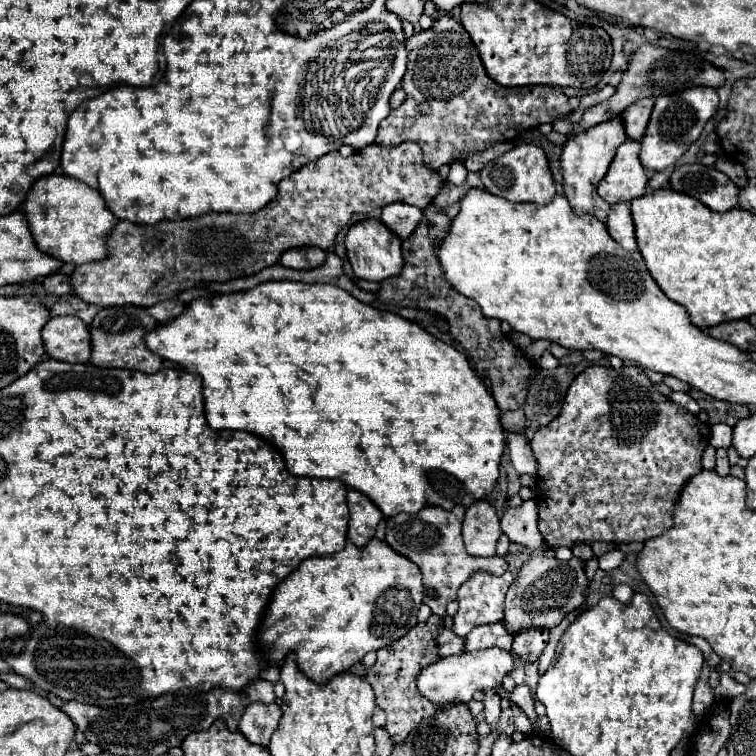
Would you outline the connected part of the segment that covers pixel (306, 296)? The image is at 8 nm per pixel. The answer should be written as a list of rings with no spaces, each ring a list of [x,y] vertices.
[[[281,280],[259,284],[247,292],[193,300],[181,316],[147,334],[145,342],[155,354],[177,362],[185,370],[197,372],[203,378],[205,418],[213,430],[245,430],[263,438],[265,442],[275,446],[277,452],[281,452],[289,474],[311,478],[339,478],[353,490],[367,494],[367,498],[371,498],[387,518],[399,512],[417,514],[425,506],[441,506],[443,510],[451,510],[459,504],[469,508],[473,502],[491,494],[499,480],[499,464],[505,450],[501,410],[497,408],[491,392],[487,392],[485,382],[477,376],[475,370],[471,370],[467,356],[453,346],[437,340],[433,334],[425,332],[417,324],[397,314],[381,312],[369,304],[359,302],[335,284],[303,284]]]

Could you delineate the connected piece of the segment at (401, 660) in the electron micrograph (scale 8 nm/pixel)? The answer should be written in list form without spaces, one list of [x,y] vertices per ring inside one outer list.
[[[429,616],[427,622],[413,626],[399,642],[393,642],[391,646],[377,650],[377,662],[365,674],[365,680],[375,690],[377,706],[387,714],[385,730],[389,732],[395,744],[403,742],[403,738],[407,738],[407,734],[421,722],[421,718],[429,718],[441,708],[433,702],[427,702],[427,698],[423,698],[419,690],[415,690],[415,678],[419,676],[419,670],[429,662],[439,660],[439,656],[435,654],[435,634],[439,634],[441,628],[443,620],[439,616]]]

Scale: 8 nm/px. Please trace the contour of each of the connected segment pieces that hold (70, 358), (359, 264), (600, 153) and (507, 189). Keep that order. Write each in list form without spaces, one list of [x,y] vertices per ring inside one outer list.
[[[57,316],[43,328],[43,342],[49,358],[63,362],[89,362],[91,334],[81,318]]]
[[[363,220],[353,224],[347,232],[345,248],[355,276],[363,280],[381,282],[385,278],[393,278],[401,274],[401,268],[405,264],[401,256],[401,240],[395,234],[391,234],[391,230],[387,230],[387,226],[383,226],[383,222],[379,220]]]
[[[611,118],[611,122],[603,122],[599,126],[593,126],[591,130],[587,130],[583,134],[573,132],[569,142],[565,144],[563,154],[561,154],[563,192],[565,192],[575,214],[593,214],[601,222],[607,220],[609,204],[603,202],[603,198],[599,198],[597,184],[607,174],[607,170],[613,162],[613,156],[623,140],[627,140],[627,136],[623,134],[623,122],[619,122],[619,118]]]
[[[521,144],[497,160],[489,162],[481,172],[481,182],[487,192],[501,196],[509,202],[535,202],[535,204],[549,204],[555,196],[555,182],[549,170],[549,162],[545,152],[535,144]]]

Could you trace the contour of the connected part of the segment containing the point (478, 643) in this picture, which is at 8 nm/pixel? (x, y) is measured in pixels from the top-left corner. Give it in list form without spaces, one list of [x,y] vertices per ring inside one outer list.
[[[503,622],[483,624],[465,636],[465,652],[485,650],[485,648],[493,648],[493,646],[497,646],[501,650],[511,650],[511,644],[513,644],[513,638],[505,630]]]

